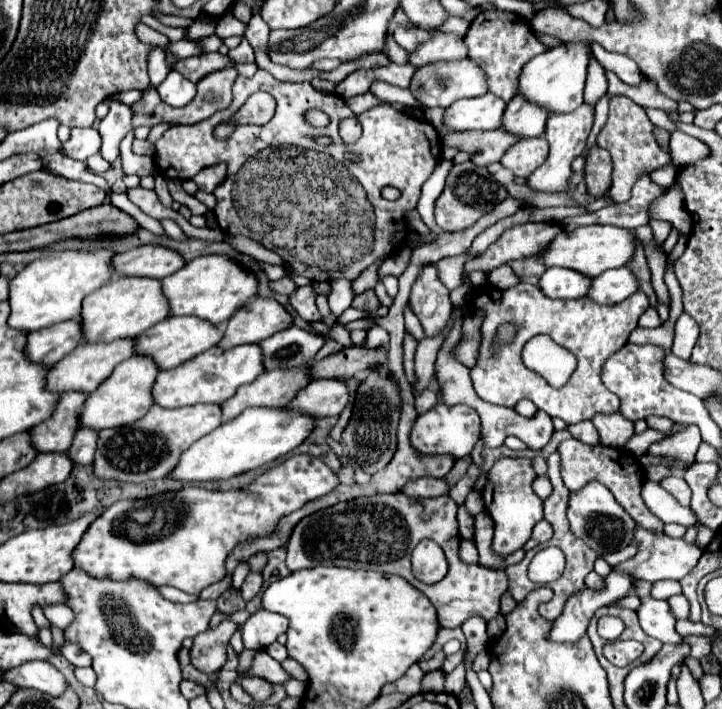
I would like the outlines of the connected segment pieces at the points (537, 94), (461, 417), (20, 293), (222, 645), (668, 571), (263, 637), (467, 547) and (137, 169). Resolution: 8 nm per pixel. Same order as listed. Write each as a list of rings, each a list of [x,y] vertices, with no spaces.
[[[566,42],[564,46],[556,46],[556,50],[546,50],[524,66],[518,80],[518,94],[522,94],[530,102],[546,106],[550,112],[576,110],[584,102],[582,94],[590,56],[590,42]]]
[[[438,402],[432,410],[418,414],[412,432],[410,432],[410,444],[416,452],[420,454],[430,454],[430,456],[440,456],[440,454],[448,454],[454,460],[464,458],[466,454],[472,452],[474,444],[480,438],[480,416],[476,414],[476,410],[472,410],[470,406],[458,404],[458,406],[448,406],[444,402]]]
[[[58,250],[50,256],[38,258],[28,264],[22,272],[14,276],[10,282],[10,308],[12,314],[8,324],[22,332],[40,330],[64,320],[72,320],[80,316],[82,300],[114,278],[112,258],[116,252],[112,250]]]
[[[222,620],[216,628],[208,628],[206,632],[194,638],[192,646],[192,666],[196,666],[204,674],[218,672],[226,662],[226,650],[232,634],[240,626],[232,620]]]
[[[640,526],[636,528],[636,540],[638,540],[638,554],[626,560],[616,564],[614,570],[624,570],[624,574],[632,574],[632,578],[638,578],[638,580],[648,580],[648,582],[658,582],[658,580],[666,580],[666,578],[672,578],[672,580],[682,580],[700,560],[702,556],[702,550],[692,546],[692,544],[686,544],[682,538],[670,538],[666,534],[650,534],[648,530],[642,530]]]
[[[259,610],[252,614],[248,622],[242,626],[242,642],[248,650],[264,650],[280,634],[284,634],[288,628],[288,618],[282,618],[280,614]]]
[[[462,540],[460,544],[460,558],[468,564],[478,564],[478,550],[476,550],[476,544],[470,542],[470,540]]]
[[[134,129],[130,134],[122,140],[120,144],[120,156],[122,156],[122,170],[124,174],[138,174],[144,176],[144,172],[150,170],[150,166],[154,166],[154,160],[148,156],[136,156],[132,152],[132,140],[135,139]]]

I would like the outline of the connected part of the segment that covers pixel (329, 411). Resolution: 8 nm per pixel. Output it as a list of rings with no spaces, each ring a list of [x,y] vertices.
[[[314,380],[290,402],[290,410],[308,412],[314,418],[338,416],[350,400],[350,392],[344,380]]]

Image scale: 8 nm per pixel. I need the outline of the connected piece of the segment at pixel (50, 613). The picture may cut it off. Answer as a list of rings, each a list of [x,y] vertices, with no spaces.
[[[64,604],[46,606],[46,608],[42,608],[42,612],[44,612],[44,616],[48,618],[48,622],[50,622],[52,626],[58,626],[58,628],[62,628],[62,630],[64,630],[64,626],[66,626],[68,622],[74,620],[74,612],[72,612],[68,606],[64,606]]]

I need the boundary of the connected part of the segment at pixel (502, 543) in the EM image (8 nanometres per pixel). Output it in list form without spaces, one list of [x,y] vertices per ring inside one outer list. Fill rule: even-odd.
[[[500,458],[488,472],[488,480],[484,486],[486,490],[482,490],[482,500],[484,500],[486,512],[494,520],[492,548],[502,556],[512,554],[514,550],[520,550],[528,542],[534,524],[544,518],[542,500],[532,490],[534,478],[536,478],[536,472],[532,468],[530,458]]]

